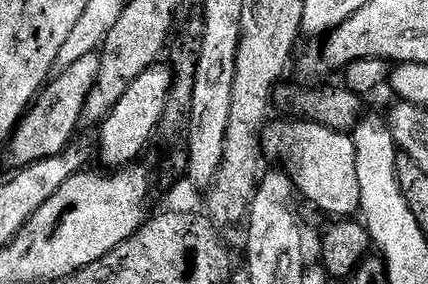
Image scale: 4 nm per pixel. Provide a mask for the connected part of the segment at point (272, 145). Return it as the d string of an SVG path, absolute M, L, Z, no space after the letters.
M271 123L264 132L265 155L286 164L298 164L302 160L302 181L299 179L296 184L301 199L303 196L322 212L331 212L334 218L353 217L360 209L360 178L356 178L353 135L336 132L323 124L298 123L302 124Z

